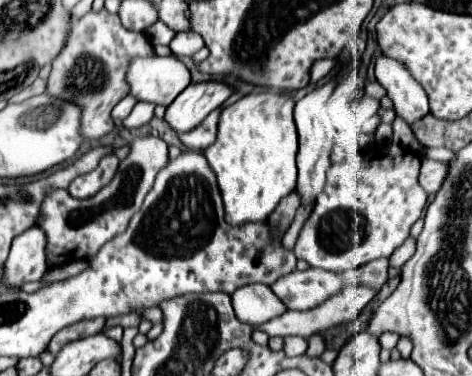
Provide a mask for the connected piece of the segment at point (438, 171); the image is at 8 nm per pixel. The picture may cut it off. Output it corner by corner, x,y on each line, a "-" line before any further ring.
434,159
422,161
420,185
428,191
430,197
440,189
440,183
444,183
444,175
448,175
448,161
434,161

